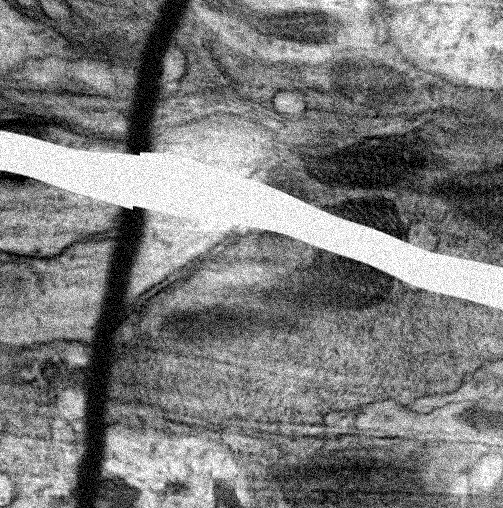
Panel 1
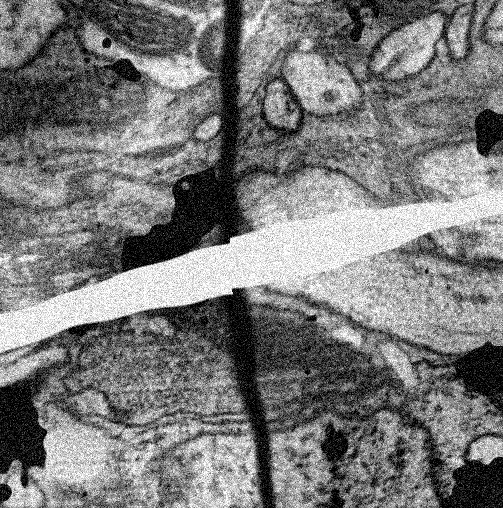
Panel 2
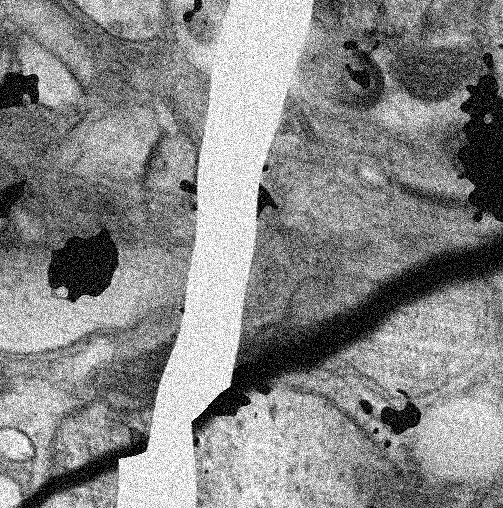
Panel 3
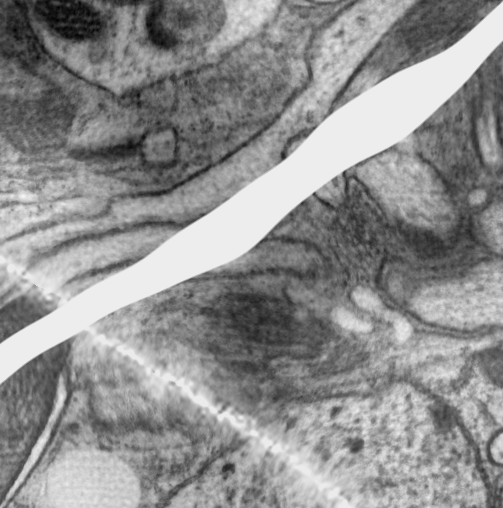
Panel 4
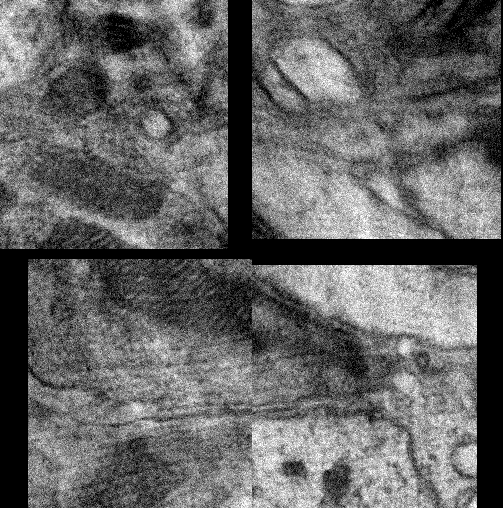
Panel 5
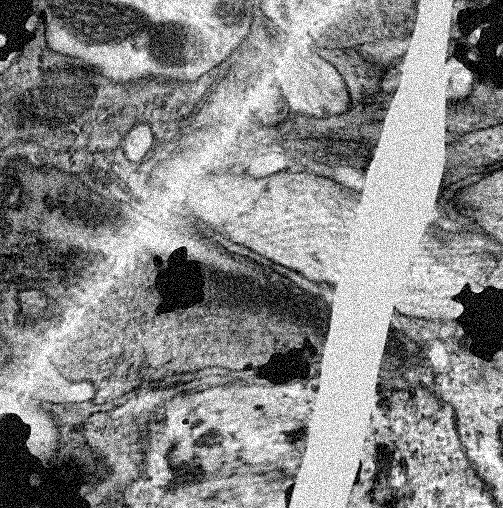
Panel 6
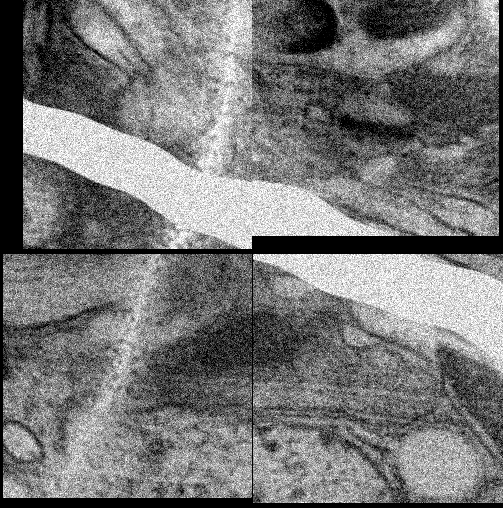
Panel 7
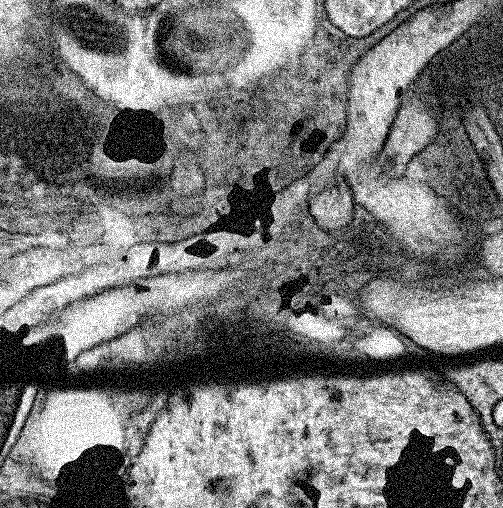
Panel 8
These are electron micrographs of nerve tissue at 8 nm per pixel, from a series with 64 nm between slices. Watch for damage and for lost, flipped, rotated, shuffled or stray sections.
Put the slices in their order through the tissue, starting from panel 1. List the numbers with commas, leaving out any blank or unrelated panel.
1, 5, 6, 2, 3, 7, 8, 4

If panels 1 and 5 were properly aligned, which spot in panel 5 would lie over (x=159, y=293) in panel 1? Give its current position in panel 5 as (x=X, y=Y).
(x=280, y=306)

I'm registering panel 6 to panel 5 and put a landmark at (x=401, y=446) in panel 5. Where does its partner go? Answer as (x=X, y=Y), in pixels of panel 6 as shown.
(x=443, y=421)

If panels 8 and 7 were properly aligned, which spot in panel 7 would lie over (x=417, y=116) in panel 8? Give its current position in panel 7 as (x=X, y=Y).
(x=99, y=31)

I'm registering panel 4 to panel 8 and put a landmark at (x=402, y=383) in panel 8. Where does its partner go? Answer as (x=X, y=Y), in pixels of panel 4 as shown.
(x=412, y=422)

